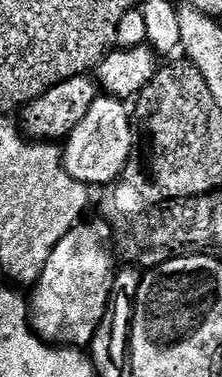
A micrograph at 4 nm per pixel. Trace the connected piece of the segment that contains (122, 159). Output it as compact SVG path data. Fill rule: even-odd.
M97 95L94 106L90 106L86 118L74 126L62 148L64 169L70 178L89 186L108 186L120 179L132 156L132 120L128 117L128 107L115 96Z

